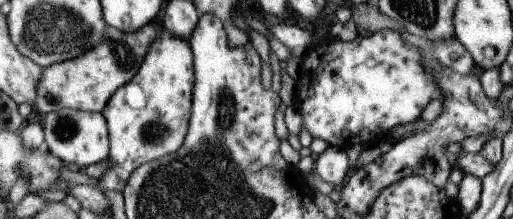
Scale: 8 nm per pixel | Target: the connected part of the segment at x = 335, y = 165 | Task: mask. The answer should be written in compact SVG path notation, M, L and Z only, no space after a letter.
M328 146L316 160L315 172L324 182L329 182L336 189L342 187L352 170L348 154L345 149L339 147Z

